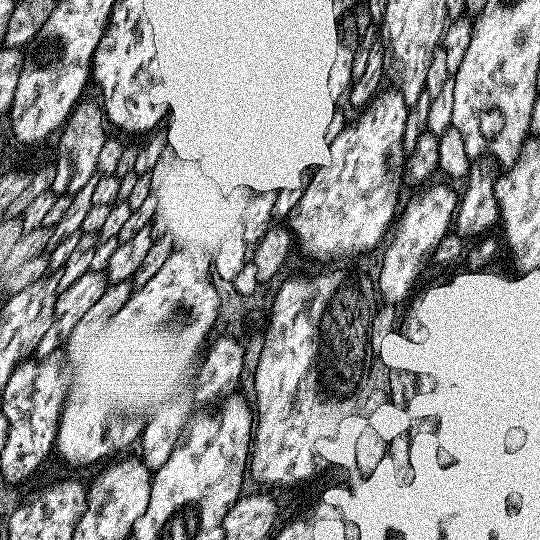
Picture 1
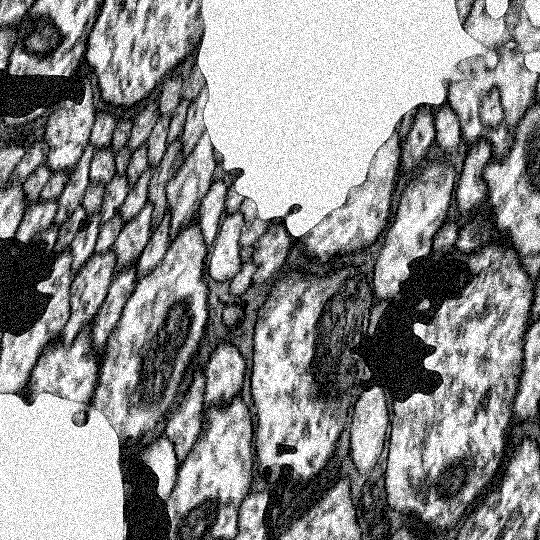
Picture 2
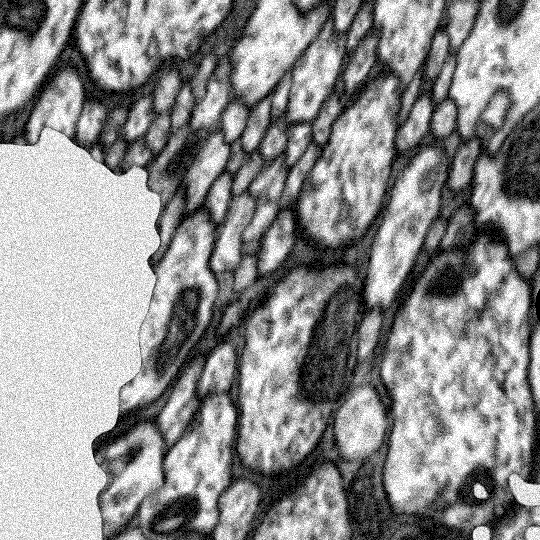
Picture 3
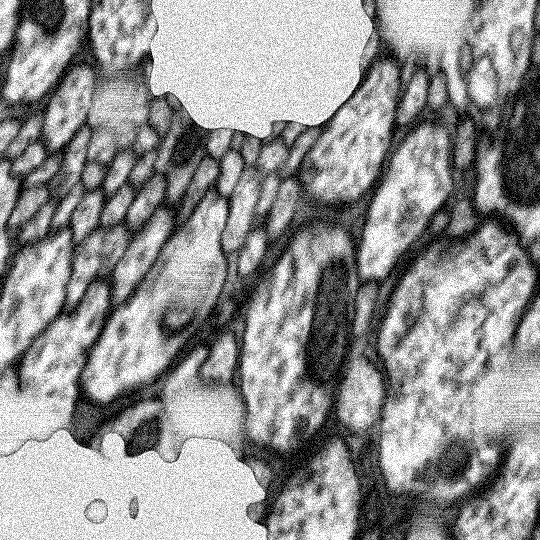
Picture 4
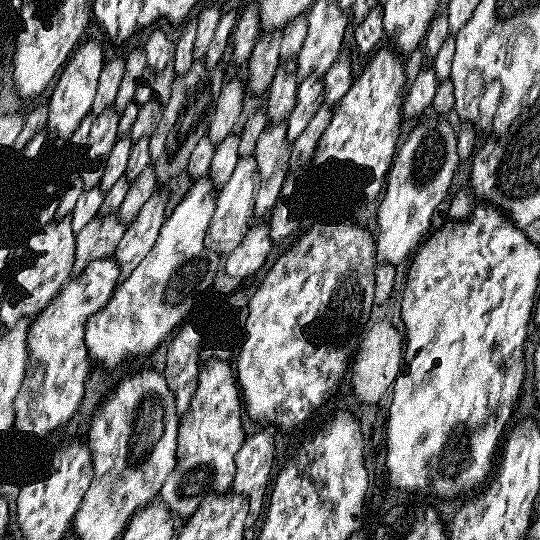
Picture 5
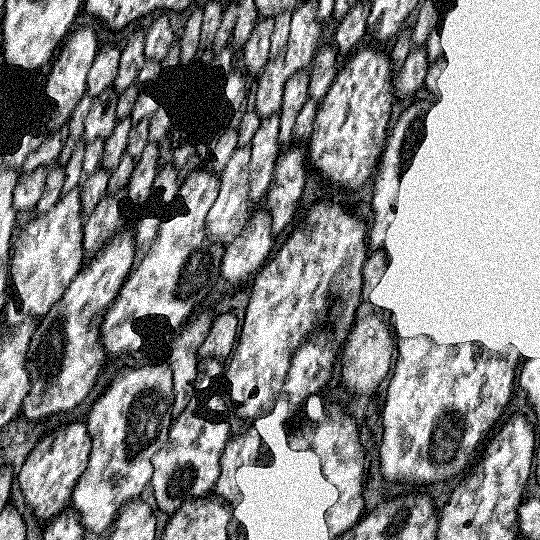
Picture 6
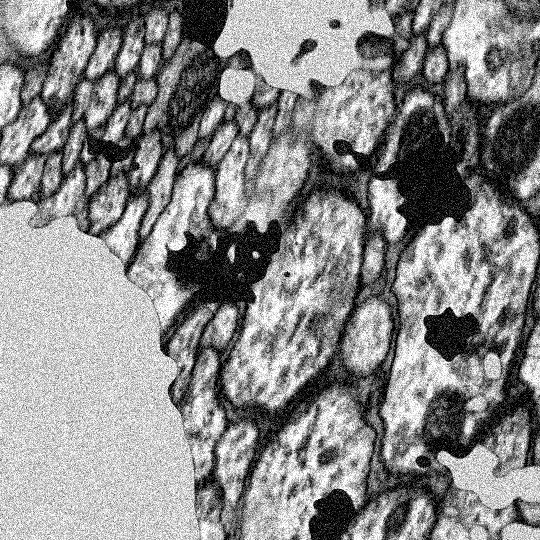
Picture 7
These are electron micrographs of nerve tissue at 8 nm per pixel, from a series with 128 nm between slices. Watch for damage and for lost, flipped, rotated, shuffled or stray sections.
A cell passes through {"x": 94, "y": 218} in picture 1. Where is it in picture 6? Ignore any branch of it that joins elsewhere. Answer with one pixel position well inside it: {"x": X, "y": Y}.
{"x": 93, "y": 158}

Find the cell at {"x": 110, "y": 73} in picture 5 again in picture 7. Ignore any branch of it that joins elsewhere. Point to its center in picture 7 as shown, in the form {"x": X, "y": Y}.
{"x": 110, "y": 41}

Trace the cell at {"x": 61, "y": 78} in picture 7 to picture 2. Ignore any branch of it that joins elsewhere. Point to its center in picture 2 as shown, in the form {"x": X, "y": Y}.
{"x": 69, "y": 130}

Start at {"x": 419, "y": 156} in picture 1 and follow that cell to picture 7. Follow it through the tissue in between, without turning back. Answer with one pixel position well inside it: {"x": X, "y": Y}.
{"x": 411, "y": 64}

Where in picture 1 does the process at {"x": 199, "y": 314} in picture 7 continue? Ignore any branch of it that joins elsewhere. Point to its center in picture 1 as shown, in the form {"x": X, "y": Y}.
{"x": 159, "y": 439}

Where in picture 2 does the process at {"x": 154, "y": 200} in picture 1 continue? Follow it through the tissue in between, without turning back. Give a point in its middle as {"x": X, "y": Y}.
{"x": 138, "y": 196}

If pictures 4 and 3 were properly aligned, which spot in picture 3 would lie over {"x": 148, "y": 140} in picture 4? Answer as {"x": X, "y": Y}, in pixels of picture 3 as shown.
{"x": 141, "y": 143}

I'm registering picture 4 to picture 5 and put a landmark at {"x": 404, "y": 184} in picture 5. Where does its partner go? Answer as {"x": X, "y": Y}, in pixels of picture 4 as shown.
{"x": 395, "y": 174}

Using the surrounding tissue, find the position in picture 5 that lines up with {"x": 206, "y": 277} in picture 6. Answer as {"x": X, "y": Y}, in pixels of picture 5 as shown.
{"x": 202, "y": 273}

